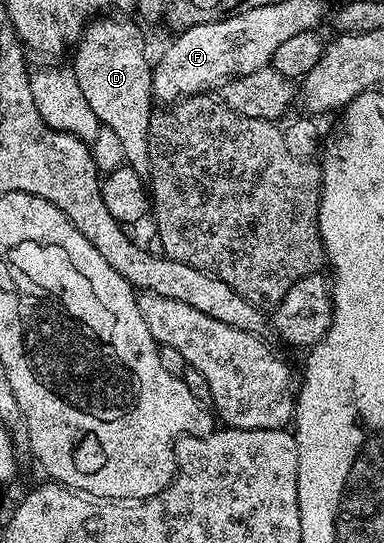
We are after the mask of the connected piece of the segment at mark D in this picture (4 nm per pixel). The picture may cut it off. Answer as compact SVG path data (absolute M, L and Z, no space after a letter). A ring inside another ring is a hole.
M99 16L88 23L74 47L71 69L93 114L120 139L126 167L136 170L145 180L151 173L148 134L153 115L153 66L147 58L144 29L136 21L113 19Z

